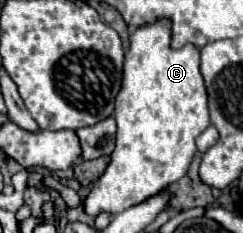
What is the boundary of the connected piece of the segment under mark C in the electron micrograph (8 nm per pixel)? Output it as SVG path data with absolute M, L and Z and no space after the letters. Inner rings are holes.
M156 21L152 25L144 25L140 29L134 29L134 33L130 35L130 51L124 61L122 89L116 97L114 119L118 123L116 149L110 155L106 171L100 175L100 179L94 183L92 191L82 203L84 211L94 217L100 213L116 215L178 183L186 175L192 157L196 153L194 139L210 125L206 87L200 77L200 53L194 45L184 45L178 51L170 49L168 21Z

